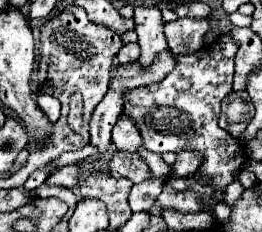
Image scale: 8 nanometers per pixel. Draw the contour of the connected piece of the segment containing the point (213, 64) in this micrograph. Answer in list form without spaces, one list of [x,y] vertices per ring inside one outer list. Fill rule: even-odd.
[[[223,34],[217,42],[205,44],[195,54],[175,56],[177,66],[157,84],[141,86],[137,90],[129,90],[123,98],[125,116],[133,118],[139,134],[145,140],[147,150],[159,150],[159,144],[179,146],[179,150],[197,150],[205,156],[195,178],[167,178],[161,196],[149,208],[148,213],[161,215],[163,208],[177,208],[181,212],[199,212],[203,210],[201,200],[215,204],[215,190],[223,190],[229,182],[233,182],[233,174],[239,172],[245,164],[245,150],[241,144],[231,140],[223,128],[219,128],[217,120],[221,114],[221,100],[231,92],[233,74],[235,74],[235,54],[237,42]],[[209,178],[209,184],[203,186],[201,180]]]

